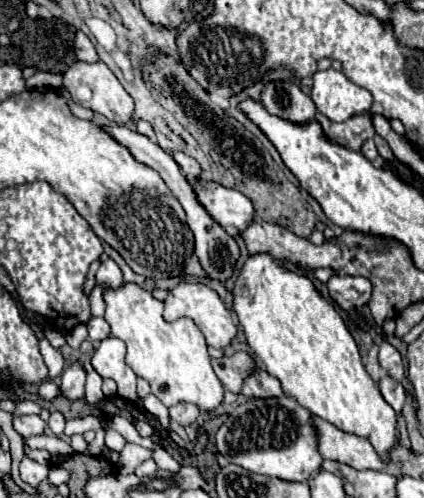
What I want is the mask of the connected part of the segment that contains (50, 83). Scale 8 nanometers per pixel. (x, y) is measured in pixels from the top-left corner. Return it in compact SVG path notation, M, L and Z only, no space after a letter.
M38 71L26 80L29 90L44 90L46 88L59 88L62 86L61 74Z

